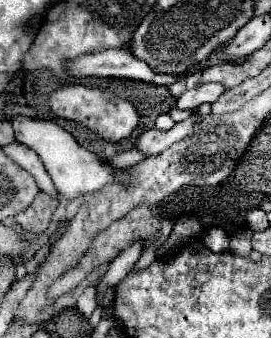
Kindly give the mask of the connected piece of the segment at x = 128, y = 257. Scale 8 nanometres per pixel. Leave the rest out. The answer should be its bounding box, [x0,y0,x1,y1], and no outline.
[98,241,144,293]

